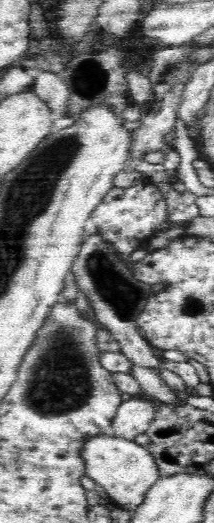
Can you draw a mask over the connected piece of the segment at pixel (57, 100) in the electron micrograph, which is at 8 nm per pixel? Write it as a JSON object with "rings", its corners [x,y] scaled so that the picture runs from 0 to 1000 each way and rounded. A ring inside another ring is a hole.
{"rings":[[[192,134],[187,141],[164,147],[150,174],[215,195],[257,224],[336,222],[336,218],[313,218],[327,176],[299,149],[266,143],[266,140]]]}

